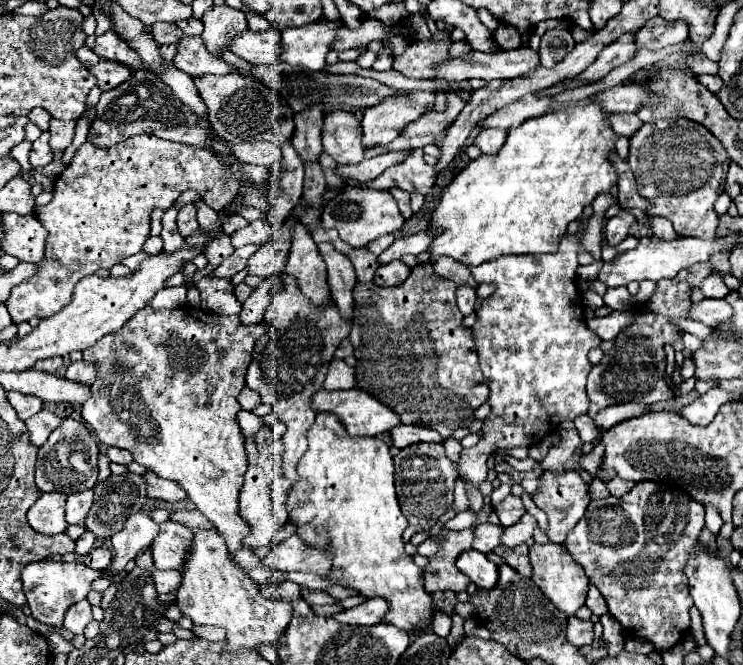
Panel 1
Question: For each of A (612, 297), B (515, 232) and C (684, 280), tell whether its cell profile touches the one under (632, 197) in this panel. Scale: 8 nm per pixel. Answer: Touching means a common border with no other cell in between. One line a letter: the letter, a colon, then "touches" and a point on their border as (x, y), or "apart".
A: apart
B: touches (613, 166)
C: apart

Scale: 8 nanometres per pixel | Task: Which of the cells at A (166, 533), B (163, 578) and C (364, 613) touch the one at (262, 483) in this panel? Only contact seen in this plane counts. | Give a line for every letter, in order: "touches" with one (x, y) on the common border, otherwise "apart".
A: apart
B: apart
C: apart

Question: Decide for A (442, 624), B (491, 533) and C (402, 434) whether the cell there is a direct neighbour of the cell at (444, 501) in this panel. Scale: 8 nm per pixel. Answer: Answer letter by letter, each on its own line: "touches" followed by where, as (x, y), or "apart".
A: apart
B: apart
C: touches (421, 442)

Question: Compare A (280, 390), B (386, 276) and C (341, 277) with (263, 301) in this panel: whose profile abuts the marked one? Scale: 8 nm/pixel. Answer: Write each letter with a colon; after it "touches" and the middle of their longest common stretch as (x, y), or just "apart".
A: touches (275, 294)
B: apart
C: apart

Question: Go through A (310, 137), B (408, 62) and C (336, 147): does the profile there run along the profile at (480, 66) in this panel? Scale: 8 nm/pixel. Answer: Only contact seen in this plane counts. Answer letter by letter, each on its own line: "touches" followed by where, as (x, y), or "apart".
A: apart
B: touches (439, 65)
C: apart

